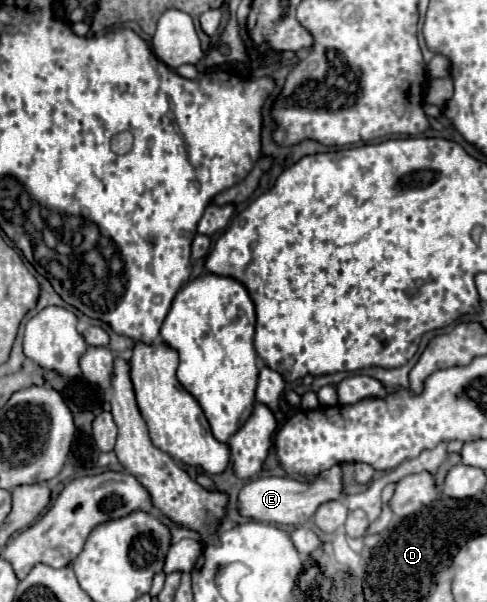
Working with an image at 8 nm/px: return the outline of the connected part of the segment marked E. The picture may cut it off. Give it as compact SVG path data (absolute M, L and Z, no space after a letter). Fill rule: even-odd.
M334 464L334 468L328 468L326 472L320 472L318 476L314 476L312 482L300 482L288 476L270 476L270 478L256 478L252 482L248 482L240 496L238 496L238 506L240 506L240 514L242 516L252 516L260 522L276 522L276 524L306 524L316 508L324 502L330 500L340 500L344 498L344 482L342 482L342 468L340 464Z

